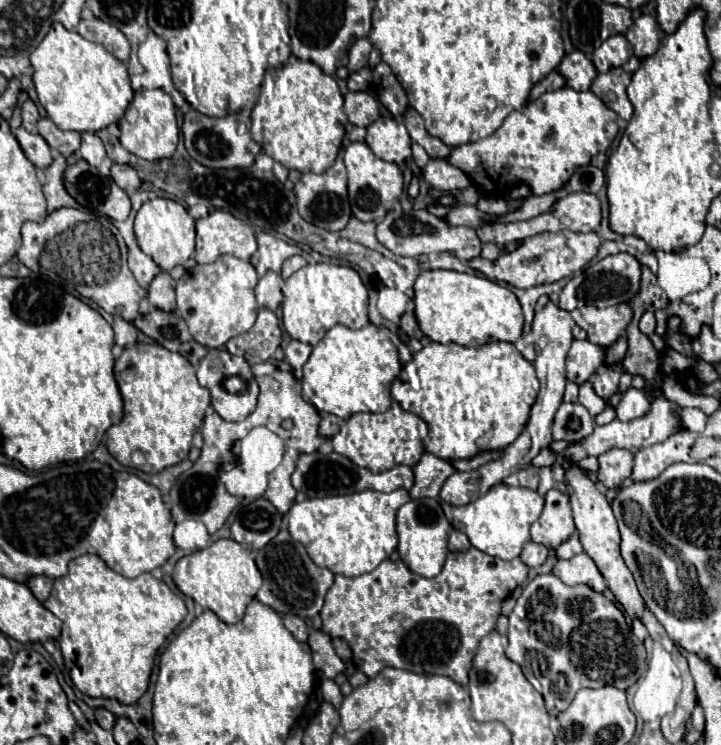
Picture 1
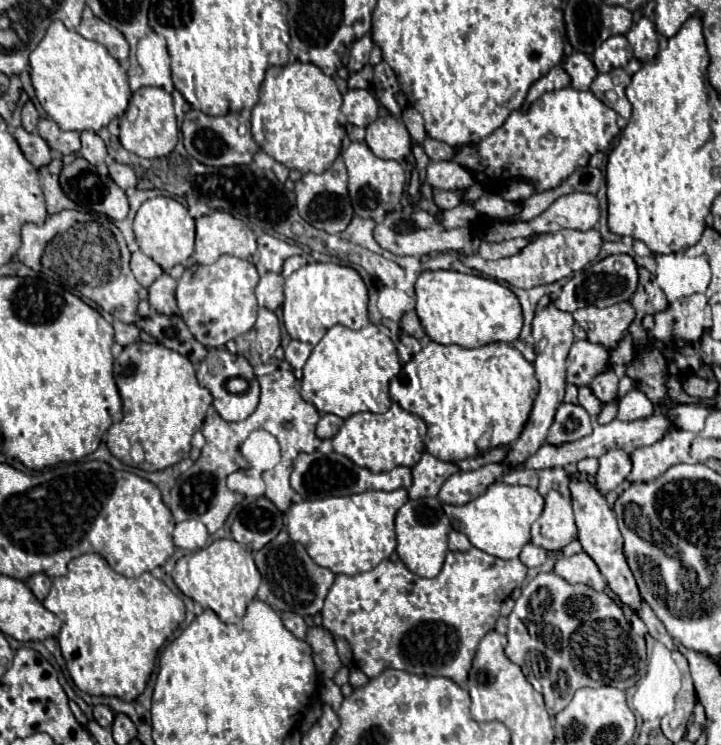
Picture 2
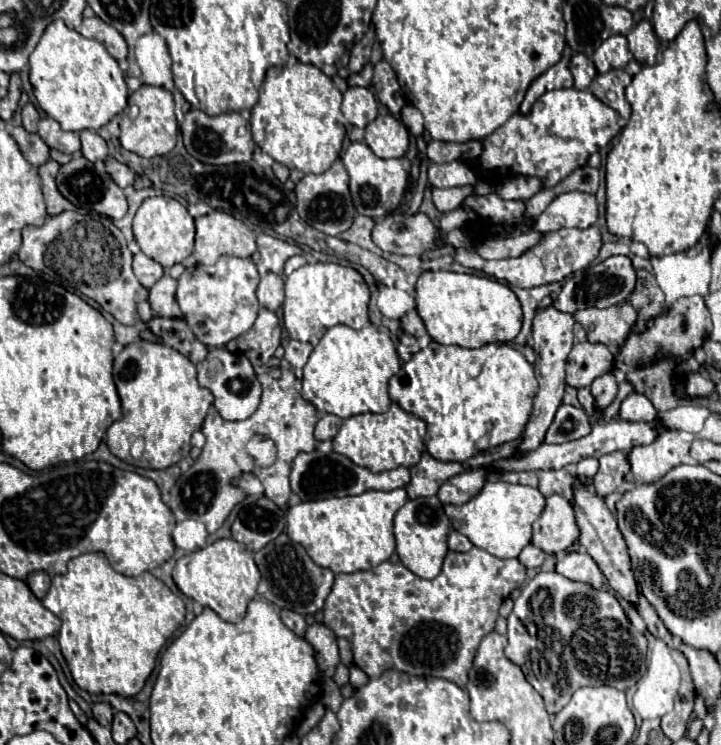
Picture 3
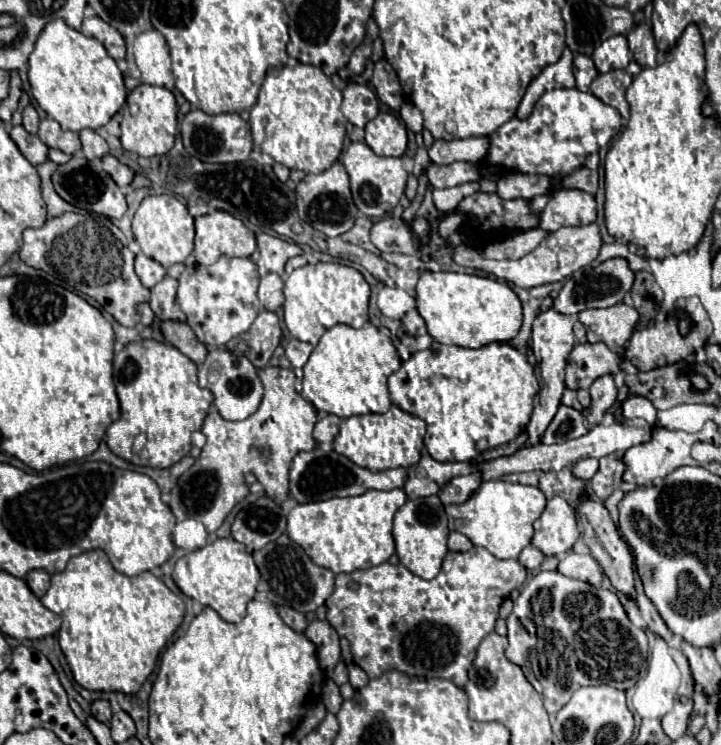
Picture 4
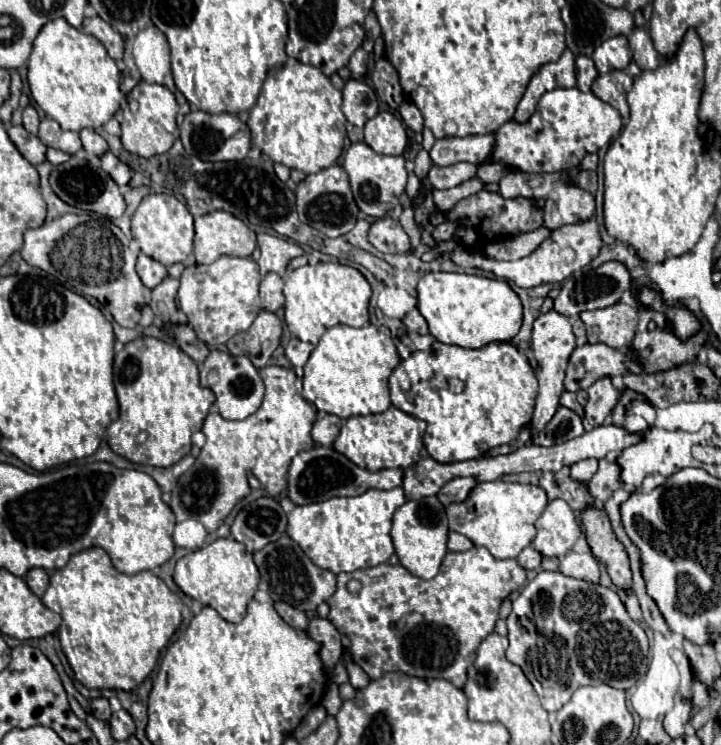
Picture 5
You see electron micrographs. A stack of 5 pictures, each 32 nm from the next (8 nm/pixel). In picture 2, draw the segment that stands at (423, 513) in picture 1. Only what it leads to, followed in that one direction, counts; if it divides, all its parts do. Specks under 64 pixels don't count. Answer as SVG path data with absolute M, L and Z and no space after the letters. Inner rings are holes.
M438 498L408 500L396 514L396 538L398 538L396 552L400 560L408 566L408 570L422 578L434 578L440 574L448 552L448 534L450 534L450 520L446 518Z

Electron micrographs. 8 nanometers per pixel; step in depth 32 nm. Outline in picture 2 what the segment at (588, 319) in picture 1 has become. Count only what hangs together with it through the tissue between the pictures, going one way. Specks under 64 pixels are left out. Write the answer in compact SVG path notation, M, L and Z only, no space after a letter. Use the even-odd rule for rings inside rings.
M620 302L608 308L588 306L572 312L572 318L586 330L590 342L614 348L634 320L634 308L630 306L630 302Z

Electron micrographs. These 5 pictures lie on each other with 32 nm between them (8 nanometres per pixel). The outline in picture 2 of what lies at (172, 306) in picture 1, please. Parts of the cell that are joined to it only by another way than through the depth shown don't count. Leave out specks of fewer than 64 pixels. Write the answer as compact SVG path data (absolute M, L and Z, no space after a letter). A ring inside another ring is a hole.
M162 274L160 278L156 278L152 286L148 288L148 302L152 310L162 312L162 314L176 314L178 306L176 306L174 290L176 290L174 278L170 278L168 274Z

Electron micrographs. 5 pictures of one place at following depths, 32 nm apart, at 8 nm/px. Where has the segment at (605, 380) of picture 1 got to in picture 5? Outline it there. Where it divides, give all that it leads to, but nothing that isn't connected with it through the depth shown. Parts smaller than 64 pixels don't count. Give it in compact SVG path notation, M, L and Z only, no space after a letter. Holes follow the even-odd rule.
M608 376L596 380L592 388L588 388L588 404L584 408L584 418L590 426L600 426L604 418L612 412L618 402L618 390L612 386Z

